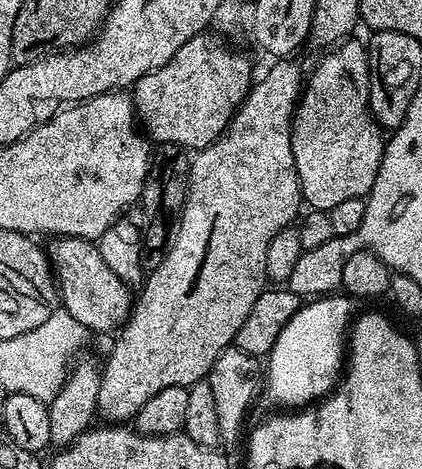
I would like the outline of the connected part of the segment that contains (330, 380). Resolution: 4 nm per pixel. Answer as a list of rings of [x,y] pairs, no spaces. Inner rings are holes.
[[[330,294],[303,303],[290,318],[266,360],[266,394],[272,403],[286,410],[298,410],[333,391],[344,364],[352,304],[353,299],[347,295]]]

